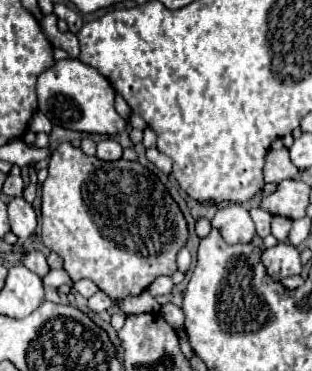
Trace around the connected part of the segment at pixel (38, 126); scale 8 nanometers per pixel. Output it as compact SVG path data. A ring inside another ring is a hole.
M34 112L32 120L28 124L28 130L30 132L50 132L50 128L52 128L52 124L50 124L50 120L46 118L46 115L42 112Z

